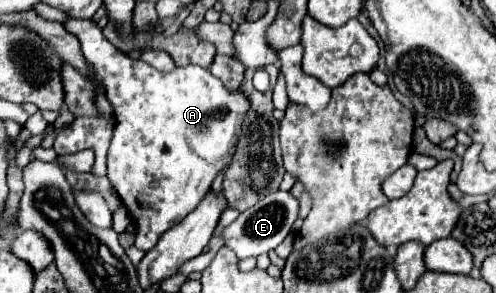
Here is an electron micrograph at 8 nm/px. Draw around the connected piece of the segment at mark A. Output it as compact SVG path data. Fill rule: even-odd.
M68 20L64 26L80 40L84 58L94 68L94 76L100 80L110 104L114 106L116 124L108 148L108 178L138 226L134 246L140 250L151 250L166 230L198 206L210 190L214 176L230 162L244 114L248 110L248 100L240 92L228 92L206 68L186 66L172 72L158 72L142 60L132 60L90 20Z

